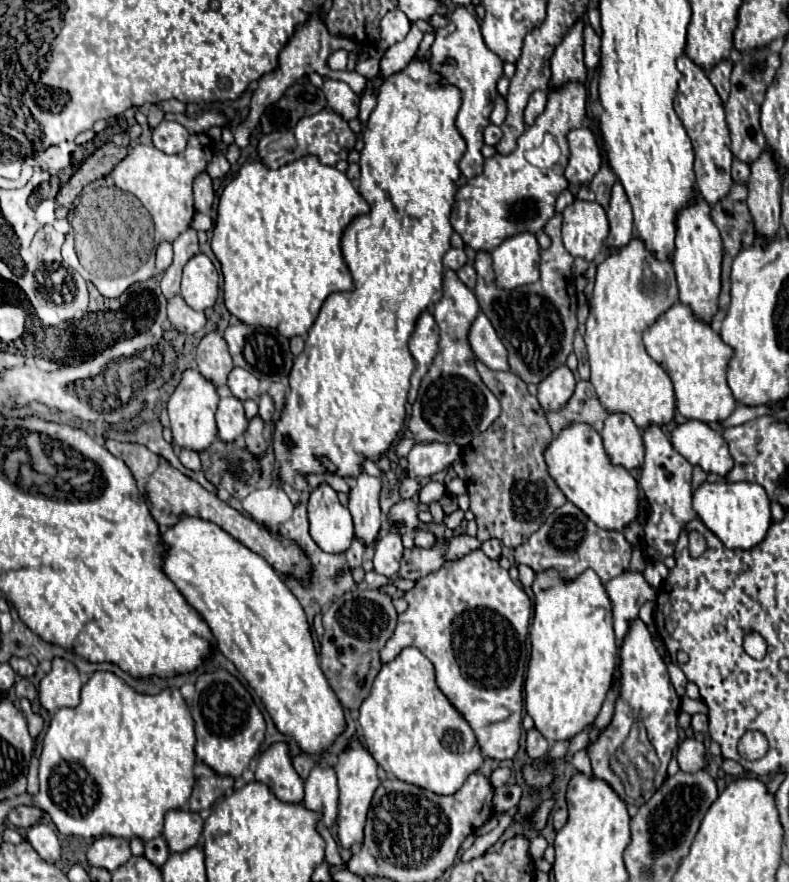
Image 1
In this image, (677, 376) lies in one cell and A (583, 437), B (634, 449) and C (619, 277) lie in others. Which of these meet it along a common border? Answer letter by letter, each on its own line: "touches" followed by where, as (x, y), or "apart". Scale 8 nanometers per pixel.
A: apart
B: apart
C: touches (657, 361)

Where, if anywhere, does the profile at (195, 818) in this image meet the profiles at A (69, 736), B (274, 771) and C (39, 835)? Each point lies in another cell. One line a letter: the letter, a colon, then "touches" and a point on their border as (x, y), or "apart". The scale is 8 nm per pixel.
A: touches (166, 814)
B: apart
C: apart

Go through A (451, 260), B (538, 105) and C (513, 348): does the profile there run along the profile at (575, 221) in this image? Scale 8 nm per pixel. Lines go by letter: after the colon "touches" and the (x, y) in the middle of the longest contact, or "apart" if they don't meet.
A: apart
B: apart
C: touches (562, 238)

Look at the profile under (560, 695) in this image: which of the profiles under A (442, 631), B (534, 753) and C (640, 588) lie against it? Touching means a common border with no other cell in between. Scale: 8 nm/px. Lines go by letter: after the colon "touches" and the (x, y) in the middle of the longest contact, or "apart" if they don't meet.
A: touches (529, 629)
B: touches (542, 735)
C: touches (612, 615)

